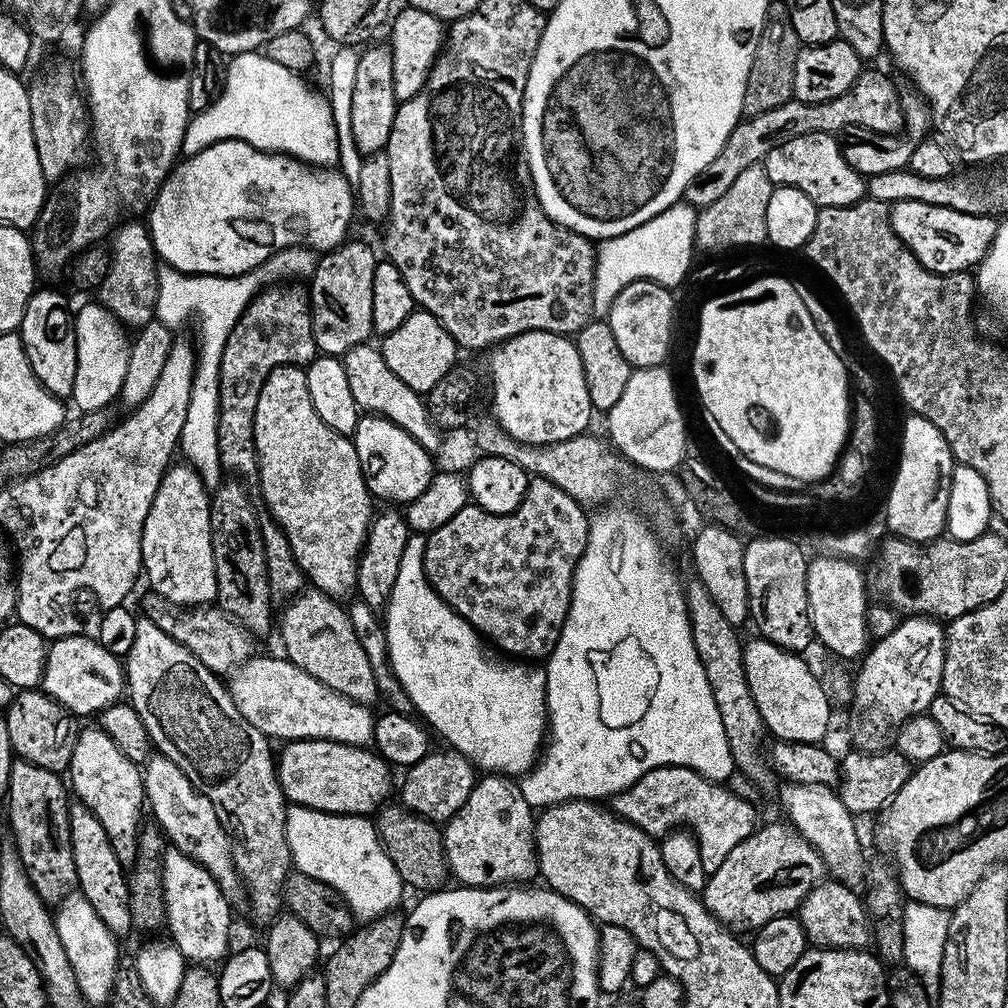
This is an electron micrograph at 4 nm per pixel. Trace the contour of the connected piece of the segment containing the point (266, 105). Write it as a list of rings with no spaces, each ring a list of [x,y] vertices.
[[[340,46],[335,49],[332,61],[328,64],[328,100],[316,94],[302,79],[285,66],[270,60],[261,51],[243,52],[231,57],[225,67],[224,86],[220,95],[204,111],[195,113],[186,126],[184,141],[180,147],[184,156],[193,156],[206,146],[216,145],[220,141],[238,140],[254,146],[263,152],[281,152],[293,156],[309,166],[316,168],[333,167],[340,156],[339,167],[345,173],[357,171],[362,161],[362,154],[350,134],[350,110],[354,107],[354,78],[358,75],[360,52],[352,46]]]

